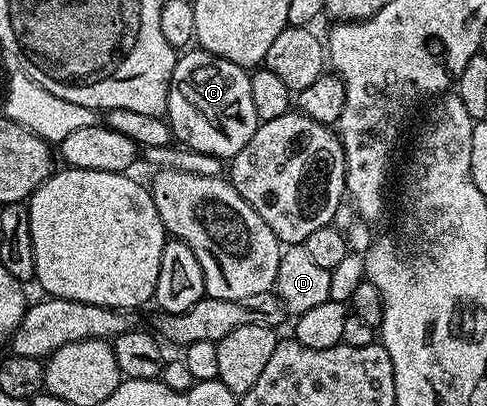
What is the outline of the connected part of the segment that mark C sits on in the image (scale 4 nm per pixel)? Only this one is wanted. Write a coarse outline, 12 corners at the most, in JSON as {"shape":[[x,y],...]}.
{"shape":[[175,62],[165,113],[186,149],[224,162],[261,123],[248,69]]}

